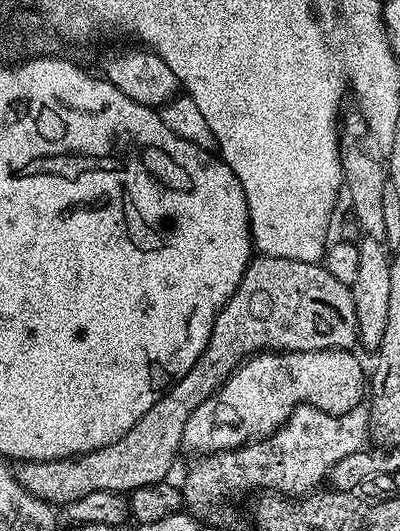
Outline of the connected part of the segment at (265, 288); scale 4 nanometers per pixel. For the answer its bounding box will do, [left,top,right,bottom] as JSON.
[16,256,359,504]

